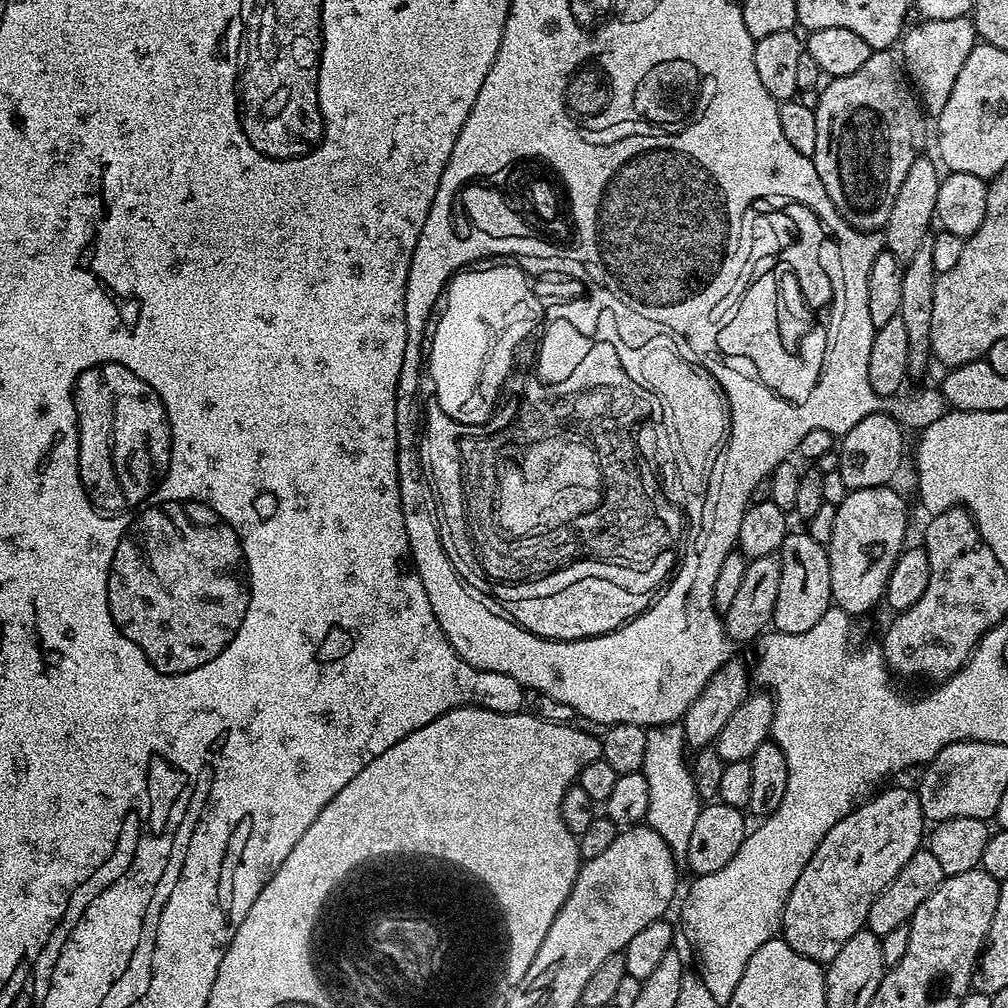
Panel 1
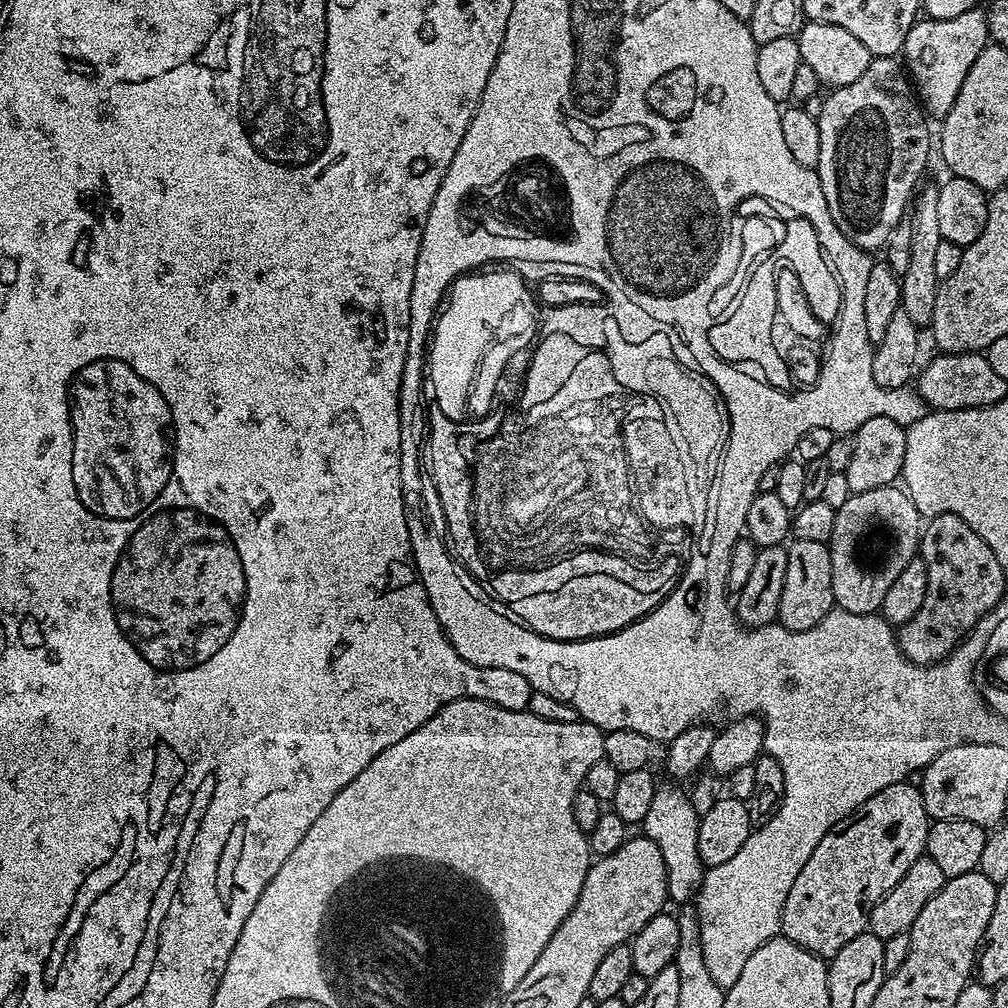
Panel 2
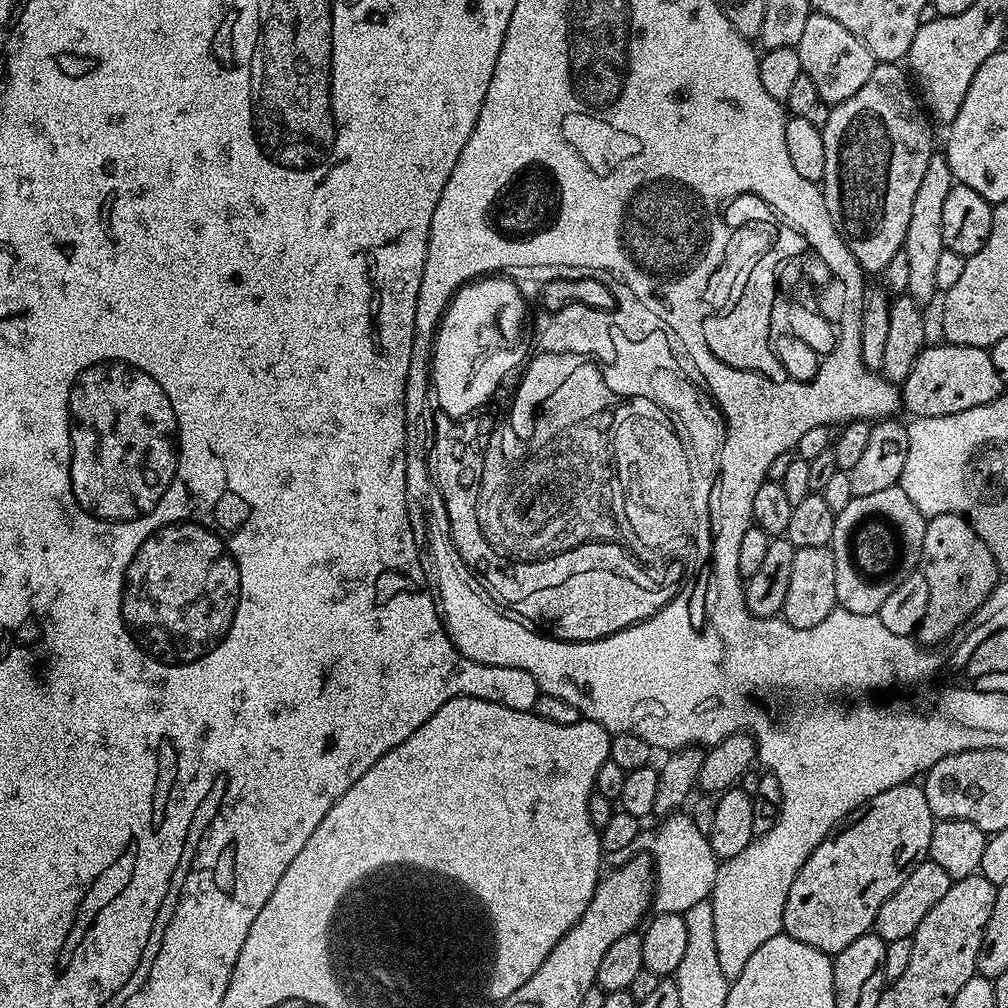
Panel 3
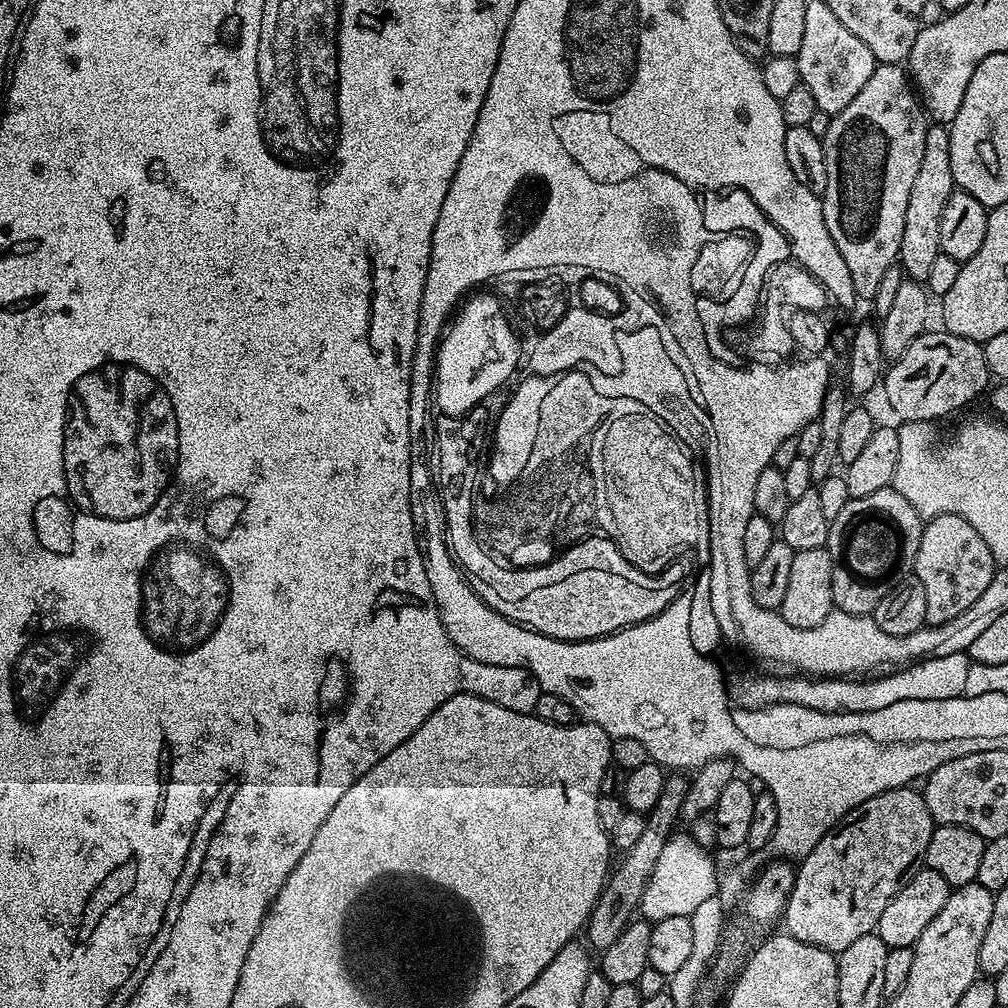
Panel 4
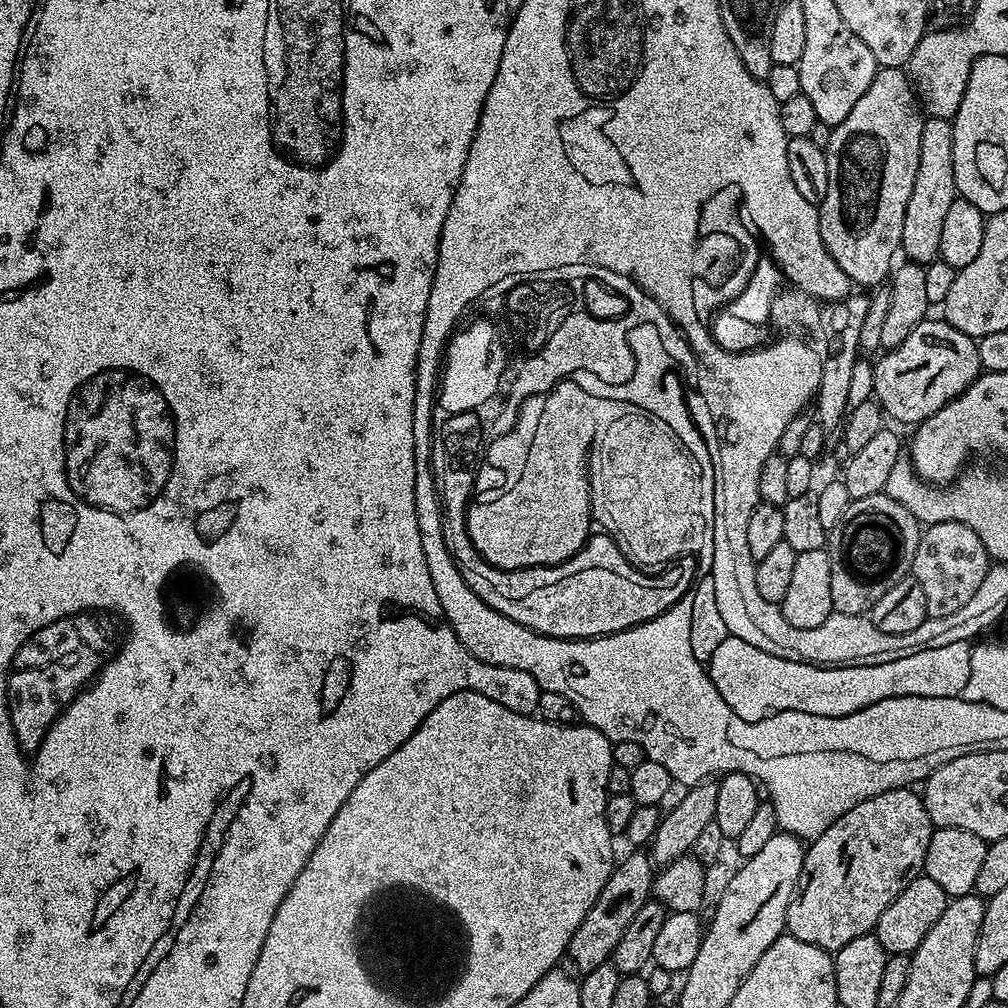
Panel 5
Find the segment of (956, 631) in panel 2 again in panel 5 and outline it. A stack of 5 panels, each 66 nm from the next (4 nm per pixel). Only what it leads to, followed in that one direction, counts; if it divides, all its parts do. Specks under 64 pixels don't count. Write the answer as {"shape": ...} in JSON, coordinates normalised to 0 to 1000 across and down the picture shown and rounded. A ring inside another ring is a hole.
{"shape":[[[931,518],[920,521],[913,529],[911,546],[907,546],[904,574],[915,581],[919,589],[919,605],[922,612],[933,615],[946,609],[966,593],[974,573],[978,573],[982,563],[982,553],[974,534],[954,518]]]}

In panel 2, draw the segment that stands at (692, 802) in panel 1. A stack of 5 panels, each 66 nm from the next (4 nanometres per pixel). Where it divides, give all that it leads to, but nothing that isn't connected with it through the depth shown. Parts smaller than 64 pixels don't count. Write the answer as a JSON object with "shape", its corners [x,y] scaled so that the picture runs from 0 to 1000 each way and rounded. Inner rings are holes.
{"shape":[[[652,781],[649,796],[637,818],[638,828],[644,829],[657,843],[657,851],[664,857],[662,863],[662,883],[666,894],[679,895],[693,884],[699,862],[694,859],[692,847],[692,819],[694,814],[687,802],[687,795],[671,782]],[[671,857],[688,857],[690,861],[671,861]]]}

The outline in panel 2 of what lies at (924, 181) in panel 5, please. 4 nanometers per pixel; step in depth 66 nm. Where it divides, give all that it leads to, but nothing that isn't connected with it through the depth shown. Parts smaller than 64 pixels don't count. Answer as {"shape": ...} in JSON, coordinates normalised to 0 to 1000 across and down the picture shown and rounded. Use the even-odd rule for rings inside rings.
{"shape":[[[928,182],[919,183],[912,188],[907,198],[907,205],[903,210],[905,223],[903,260],[893,274],[893,305],[902,313],[903,319],[907,319],[909,324],[914,327],[920,326],[927,315],[927,300],[931,296],[934,279],[931,272],[927,272],[927,259],[929,249],[931,249],[931,240],[934,237],[931,228],[931,192],[933,188]]]}

